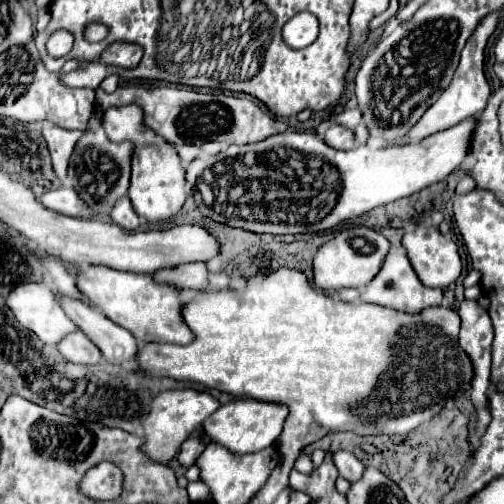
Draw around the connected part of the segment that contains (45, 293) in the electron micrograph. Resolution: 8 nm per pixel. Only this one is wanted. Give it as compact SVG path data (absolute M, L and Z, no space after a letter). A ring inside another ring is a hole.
M44 283L18 285L8 295L8 307L12 307L24 327L48 345L56 345L66 335L78 331L78 325L60 307L56 293Z

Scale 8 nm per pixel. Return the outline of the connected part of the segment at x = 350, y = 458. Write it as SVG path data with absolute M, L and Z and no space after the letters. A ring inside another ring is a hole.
M334 451L332 461L334 461L338 473L348 481L360 479L360 471L364 471L364 465L350 451Z

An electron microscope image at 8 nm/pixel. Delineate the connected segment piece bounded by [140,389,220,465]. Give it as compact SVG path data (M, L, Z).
M170 389L170 391L158 393L152 399L150 413L148 413L146 421L142 423L142 427L144 427L144 445L140 449L154 463L168 465L176 457L176 453L180 451L180 445L190 437L190 433L194 433L198 427L202 427L206 417L210 417L218 407L220 407L220 403L206 391Z

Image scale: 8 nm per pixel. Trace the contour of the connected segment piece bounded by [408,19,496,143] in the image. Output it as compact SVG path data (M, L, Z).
M484 19L480 23L480 27L476 27L472 39L468 39L468 43L466 43L466 47L462 51L460 65L458 65L458 69L454 73L452 83L446 87L444 95L440 95L440 99L424 113L424 119L420 119L420 123L416 123L416 127L412 127L412 131L408 133L410 143L418 143L418 141L426 139L432 133L454 127L460 121L464 121L464 119L468 119L468 117L472 117L476 113L482 113L486 109L488 97L490 97L490 85L488 85L486 77L484 77L484 47L486 47L488 37L492 35L494 29L496 29L496 21L492 21L492 19Z

